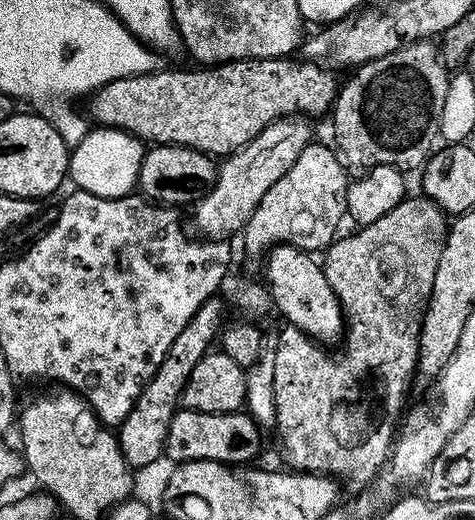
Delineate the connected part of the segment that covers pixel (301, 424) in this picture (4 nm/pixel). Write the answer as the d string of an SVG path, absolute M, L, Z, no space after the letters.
M408 195L401 204L393 207L389 219L377 219L377 223L369 223L355 231L359 233L340 236L327 246L327 258L322 258L321 264L325 279L343 309L343 350L339 357L327 357L328 350L319 342L304 335L297 327L284 324L275 337L275 354L269 357L273 363L273 423L279 427L279 441L292 470L321 473L343 483L348 481L355 491L359 491L374 482L380 469L388 464L397 435L397 418L404 412L407 388L419 367L423 316L433 291L433 275L437 275L437 259L441 259L441 247L448 228L448 214L439 209L437 203L422 195Z

